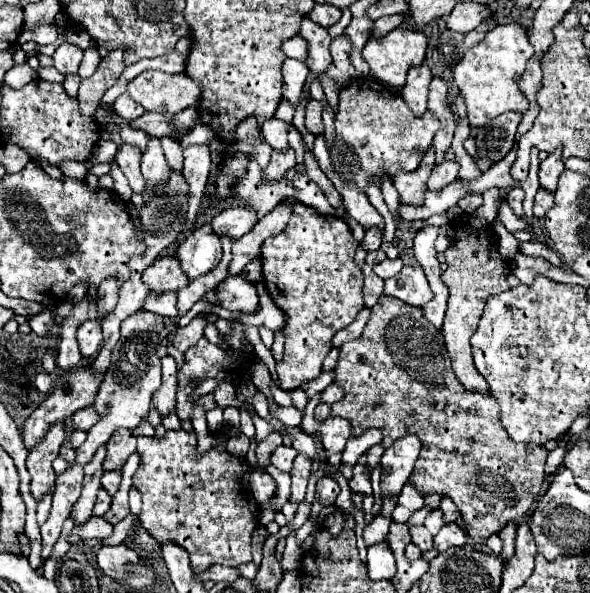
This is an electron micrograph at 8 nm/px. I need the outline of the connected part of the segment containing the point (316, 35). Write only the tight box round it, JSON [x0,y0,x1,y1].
[299,16,331,80]

